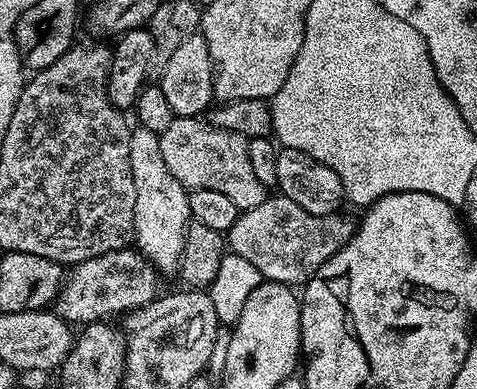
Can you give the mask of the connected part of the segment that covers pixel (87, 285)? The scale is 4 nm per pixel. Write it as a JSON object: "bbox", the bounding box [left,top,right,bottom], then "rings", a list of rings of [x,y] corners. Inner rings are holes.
{"bbox":[62,246,161,325],"rings":[[[131,246],[75,264],[67,272],[62,289],[62,314],[69,324],[83,325],[111,320],[152,303],[161,294],[161,272],[145,255]]]}

